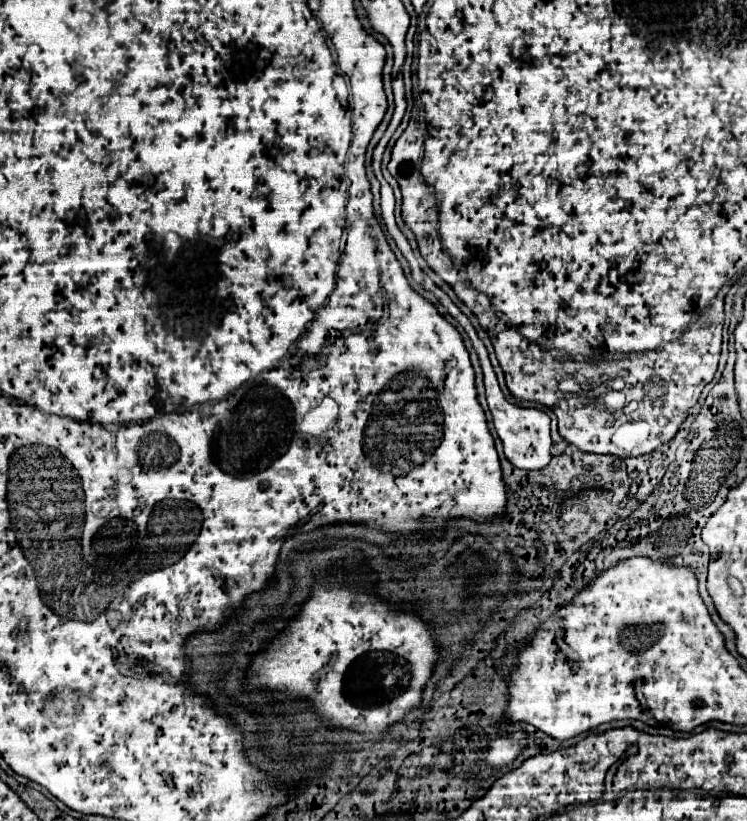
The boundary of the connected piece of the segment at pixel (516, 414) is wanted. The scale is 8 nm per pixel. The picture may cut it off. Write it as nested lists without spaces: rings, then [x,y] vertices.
[[[427,283],[425,285],[427,291],[433,291],[435,297],[441,301],[441,305],[461,323],[461,327],[467,331],[479,359],[481,359],[481,367],[483,367],[483,375],[485,375],[485,389],[487,389],[487,403],[489,403],[489,409],[491,409],[491,415],[493,415],[493,423],[495,423],[495,431],[499,435],[499,439],[503,441],[503,447],[505,447],[505,457],[519,469],[527,469],[527,471],[533,471],[533,469],[543,469],[545,465],[549,465],[551,461],[551,431],[549,431],[549,415],[541,409],[535,409],[535,407],[519,407],[511,401],[505,399],[503,391],[499,389],[499,383],[497,383],[497,377],[495,377],[495,371],[491,367],[491,361],[489,361],[489,353],[483,345],[483,341],[479,339],[475,327],[471,325],[471,321],[467,319],[467,315],[449,299],[447,293],[443,293],[435,283]]]

